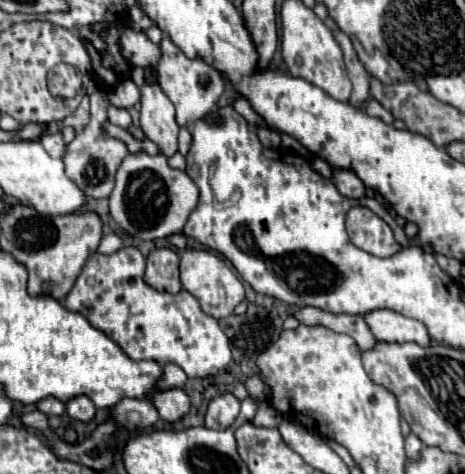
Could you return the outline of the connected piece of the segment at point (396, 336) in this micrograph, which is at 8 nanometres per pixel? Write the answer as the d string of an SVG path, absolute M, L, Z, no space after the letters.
M375 309L363 317L377 341L387 341L387 343L413 341L421 347L431 345L425 325L417 319L409 319L409 317L395 313L391 309Z

